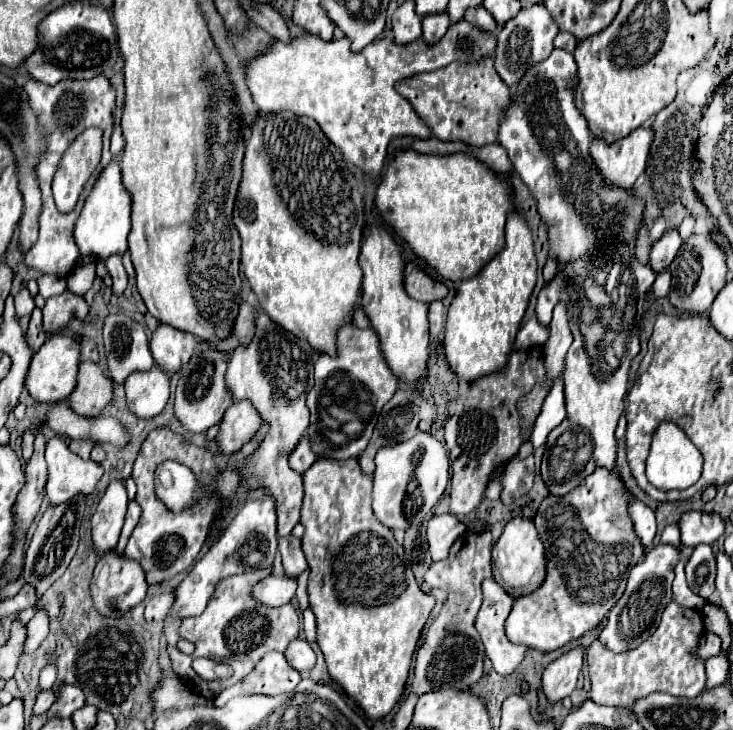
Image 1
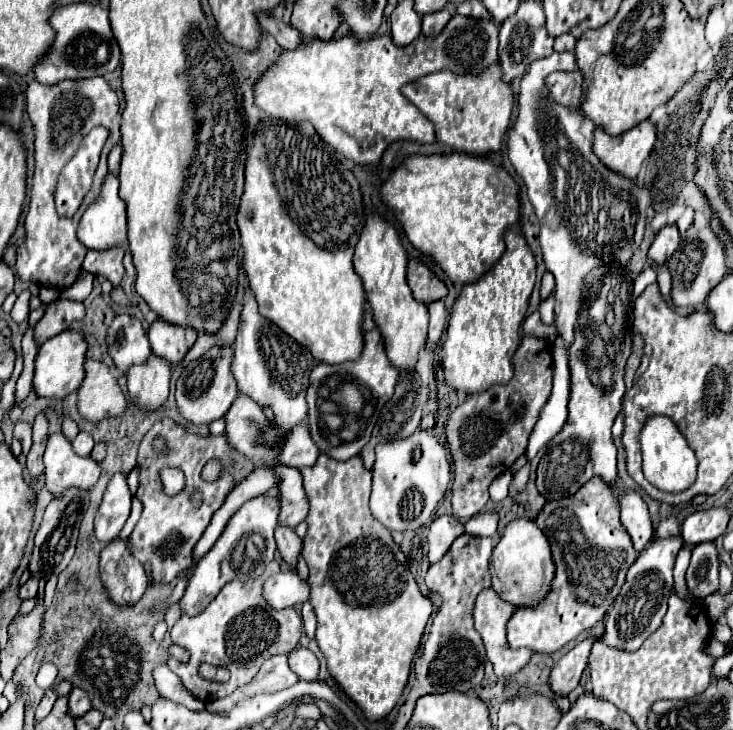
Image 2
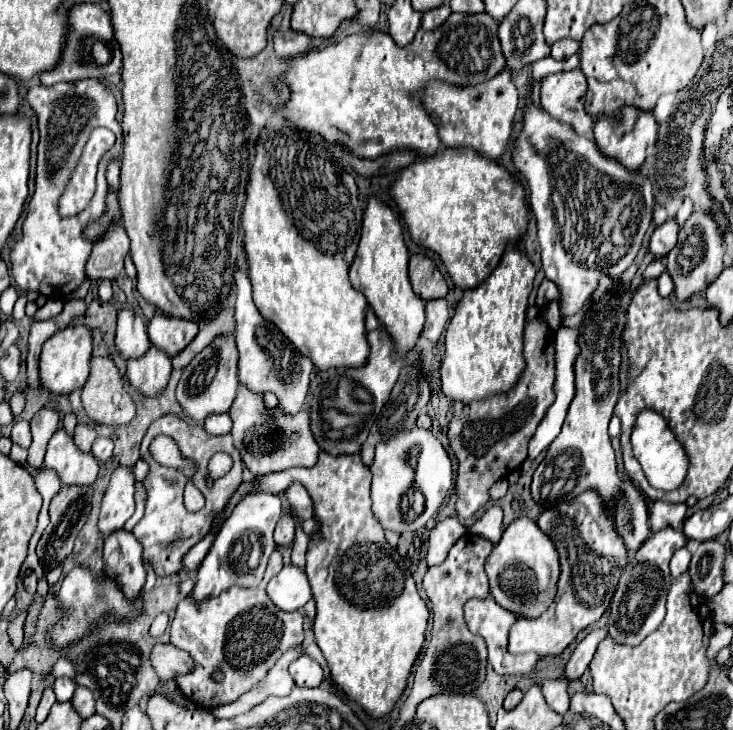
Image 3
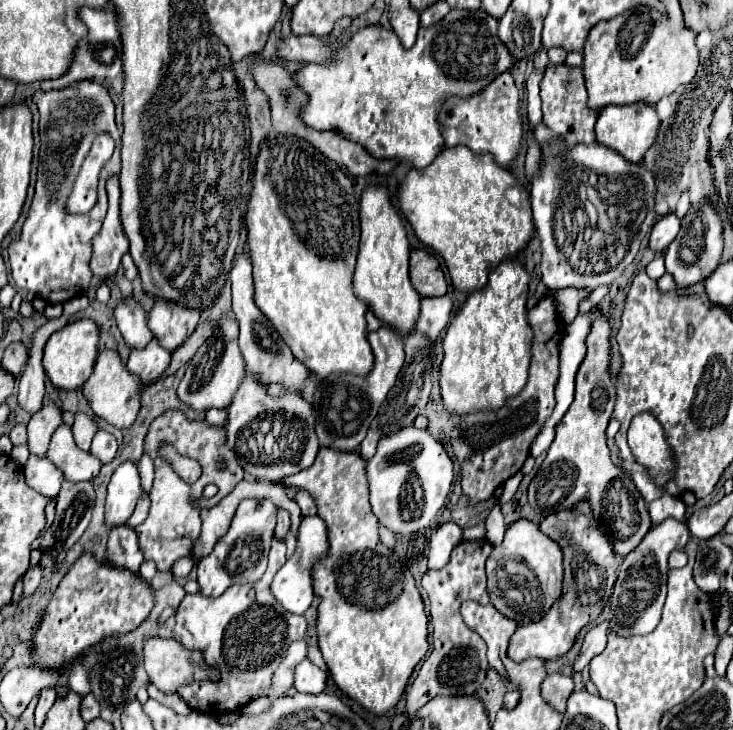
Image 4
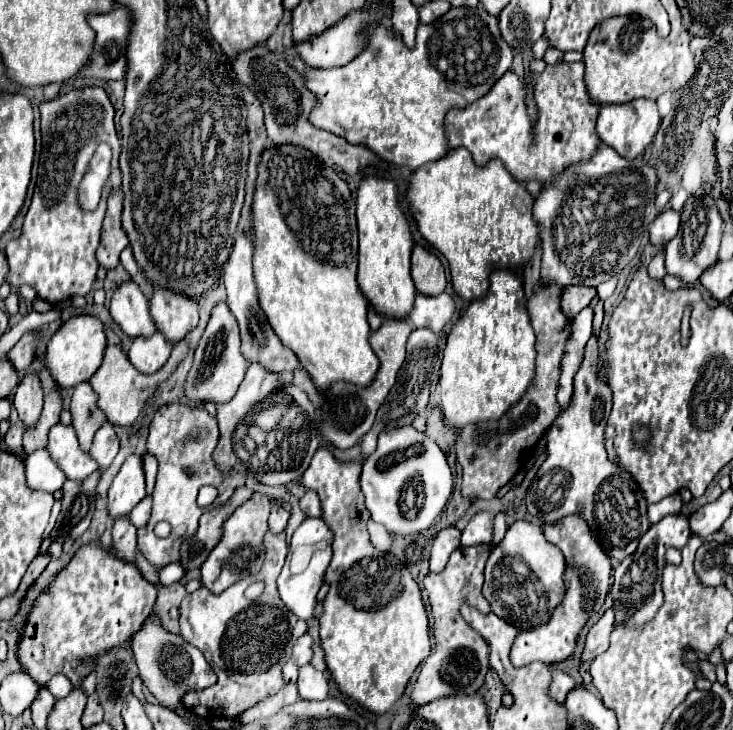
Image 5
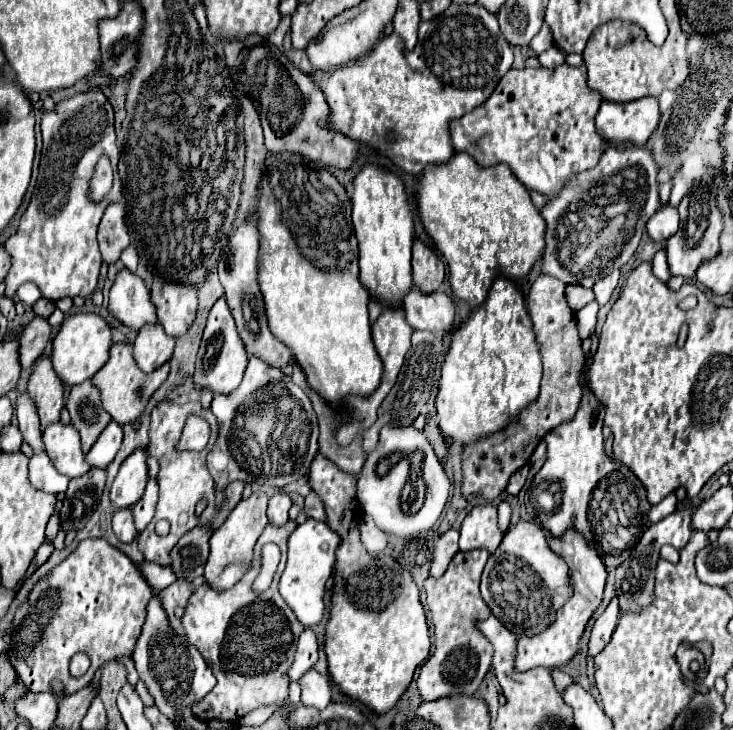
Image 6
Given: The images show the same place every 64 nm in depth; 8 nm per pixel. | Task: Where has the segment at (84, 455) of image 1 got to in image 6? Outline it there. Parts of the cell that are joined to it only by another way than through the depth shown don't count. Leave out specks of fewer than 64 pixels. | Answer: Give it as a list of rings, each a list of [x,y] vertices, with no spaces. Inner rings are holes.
[[[90,380],[72,386],[66,408],[72,416],[74,428],[80,432],[82,452],[86,454],[112,418],[108,416],[108,412],[104,412],[100,404],[100,392],[96,392]]]

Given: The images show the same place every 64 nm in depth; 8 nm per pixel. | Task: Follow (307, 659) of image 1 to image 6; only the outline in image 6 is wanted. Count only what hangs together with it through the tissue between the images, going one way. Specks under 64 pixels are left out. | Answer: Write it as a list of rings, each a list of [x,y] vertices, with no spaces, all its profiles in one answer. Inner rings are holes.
[[[314,668],[304,672],[300,678],[300,688],[302,688],[302,704],[306,706],[316,706],[324,708],[330,702],[330,678],[324,674],[318,674]]]

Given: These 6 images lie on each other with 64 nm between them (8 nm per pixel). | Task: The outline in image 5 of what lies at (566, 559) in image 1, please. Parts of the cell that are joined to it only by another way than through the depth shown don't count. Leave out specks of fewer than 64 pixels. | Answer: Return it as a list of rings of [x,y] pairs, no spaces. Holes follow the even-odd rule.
[[[578,514],[566,516],[558,520],[556,524],[544,524],[544,536],[556,544],[564,558],[566,558],[566,572],[564,572],[564,584],[566,584],[566,596],[564,600],[554,608],[550,614],[550,620],[542,626],[536,626],[532,630],[522,630],[510,650],[510,660],[514,666],[524,666],[530,662],[544,662],[544,664],[554,664],[566,660],[574,648],[576,648],[576,638],[580,630],[584,628],[588,620],[586,610],[600,610],[600,606],[606,600],[608,588],[610,588],[610,576],[612,576],[612,562],[610,556],[606,554],[600,538],[596,538],[586,524],[586,520]]]

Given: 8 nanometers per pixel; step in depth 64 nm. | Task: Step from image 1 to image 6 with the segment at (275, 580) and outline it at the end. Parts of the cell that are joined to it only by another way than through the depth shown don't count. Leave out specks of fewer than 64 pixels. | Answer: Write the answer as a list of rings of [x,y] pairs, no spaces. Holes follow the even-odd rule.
[[[308,518],[290,534],[288,562],[280,576],[280,594],[288,602],[288,606],[294,610],[296,618],[300,618],[300,622],[306,626],[312,626],[324,620],[324,612],[326,612],[324,584],[332,576],[338,544],[340,544],[340,536],[332,528],[328,528],[328,524],[316,522],[312,518]]]

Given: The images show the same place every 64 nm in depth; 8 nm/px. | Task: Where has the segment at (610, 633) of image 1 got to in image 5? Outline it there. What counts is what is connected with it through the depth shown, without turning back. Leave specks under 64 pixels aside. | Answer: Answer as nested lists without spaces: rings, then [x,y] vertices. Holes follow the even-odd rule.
[[[666,516],[658,524],[652,524],[650,530],[642,536],[638,548],[634,554],[626,556],[620,564],[614,568],[614,584],[612,584],[612,596],[614,596],[614,612],[616,612],[616,626],[630,626],[638,628],[648,624],[658,608],[664,602],[662,594],[662,570],[666,566],[664,554],[668,548],[684,548],[686,540],[692,536],[688,518],[686,516]]]

